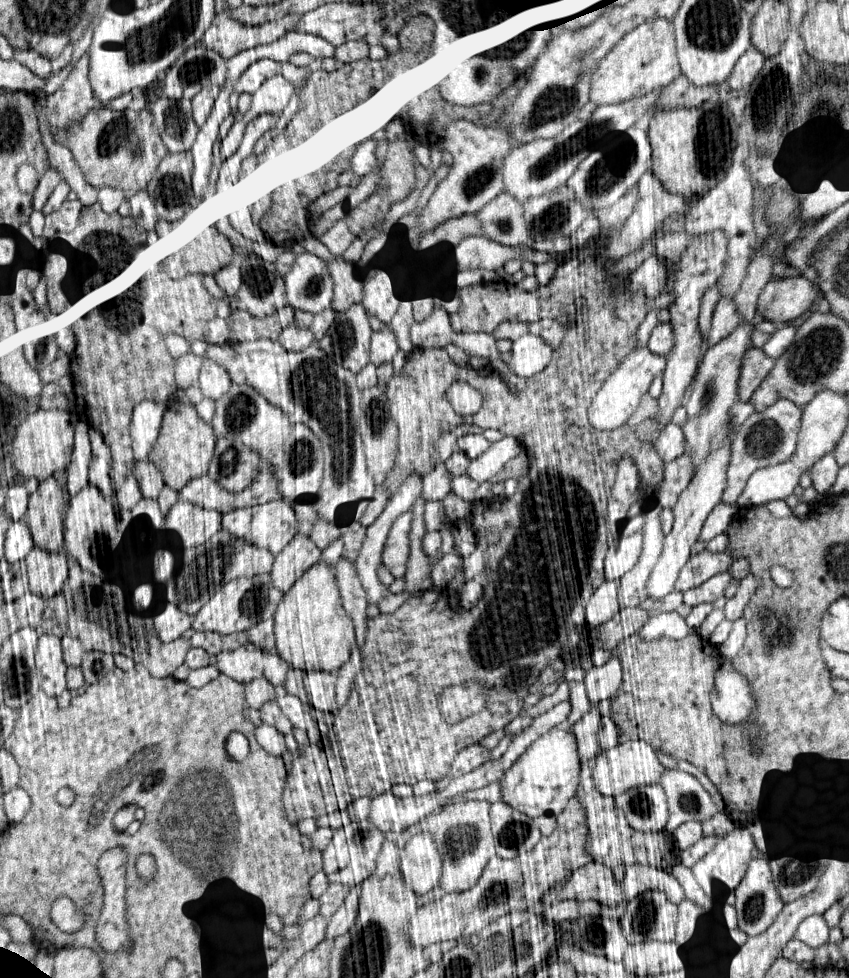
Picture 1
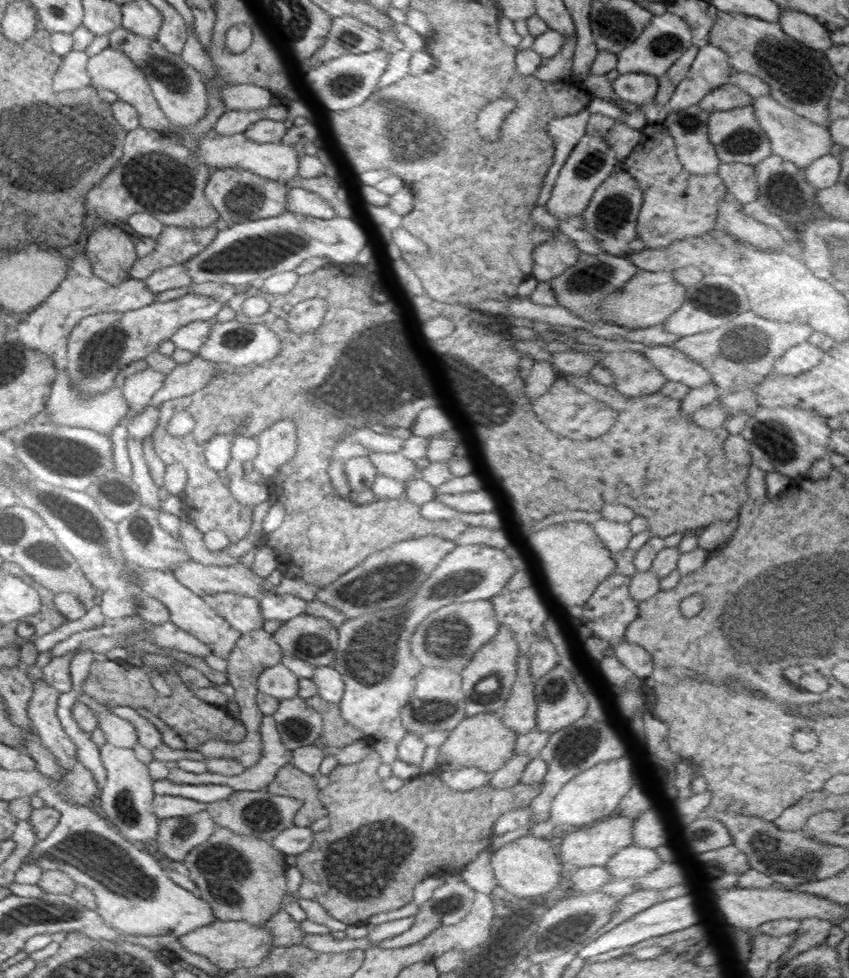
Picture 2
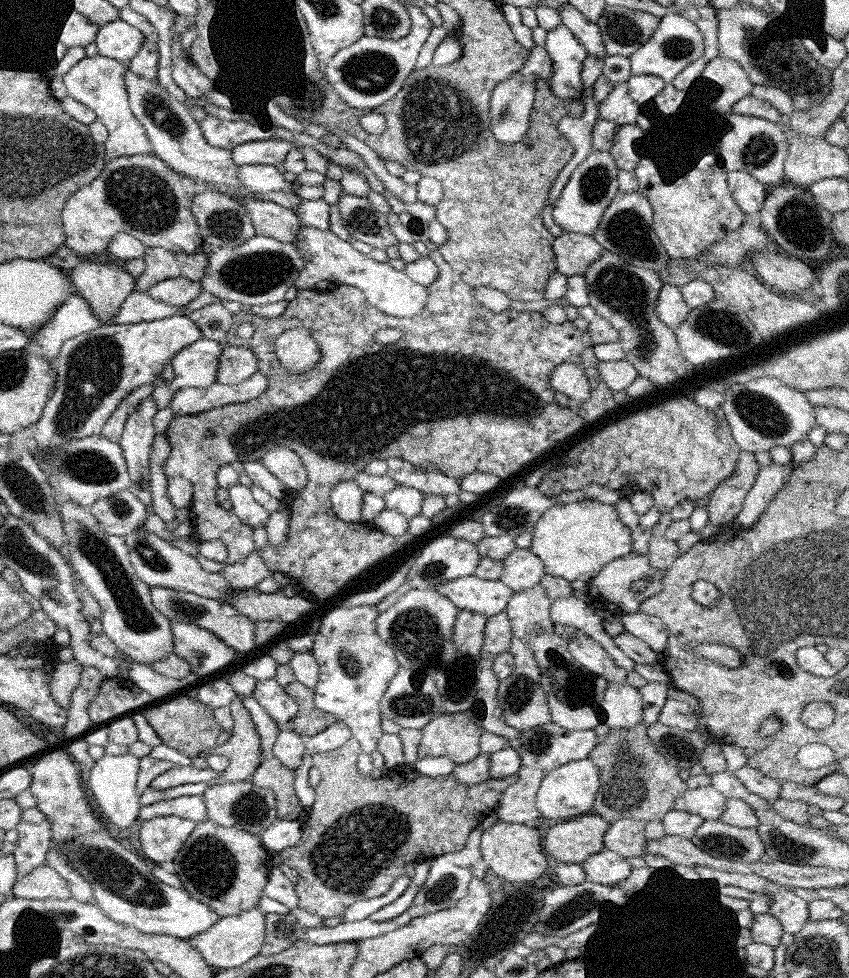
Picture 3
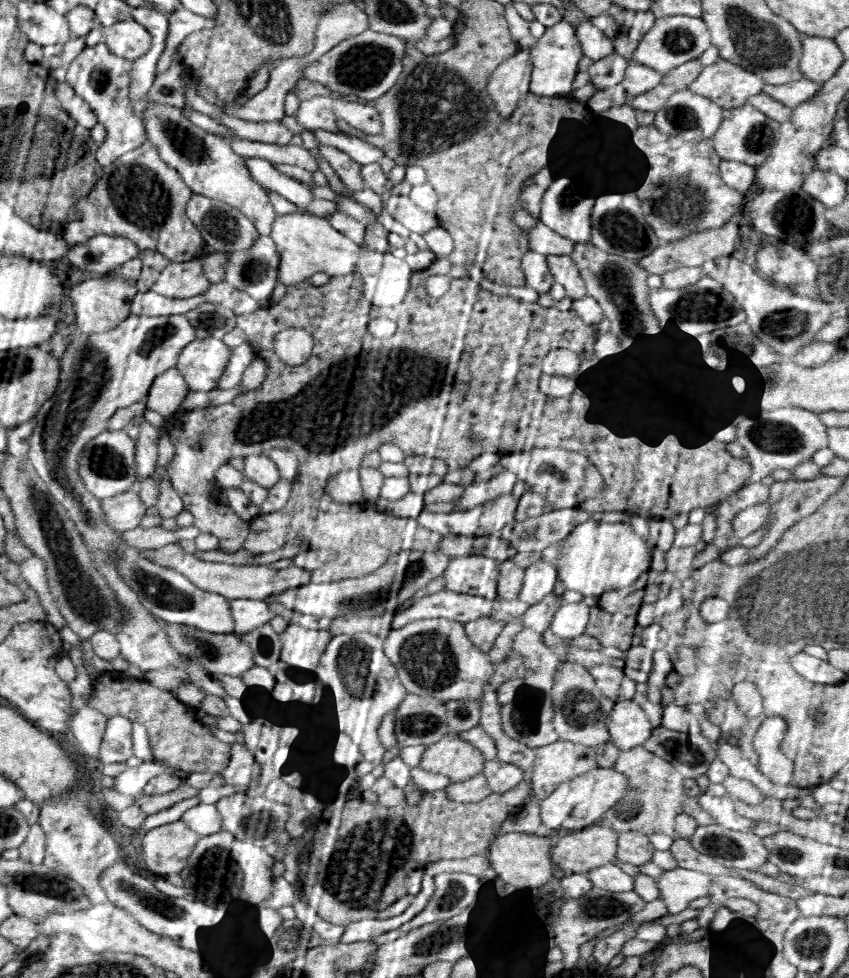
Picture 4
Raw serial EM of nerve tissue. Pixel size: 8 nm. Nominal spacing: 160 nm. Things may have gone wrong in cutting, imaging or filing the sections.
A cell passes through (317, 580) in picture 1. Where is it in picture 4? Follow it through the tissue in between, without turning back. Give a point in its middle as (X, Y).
(596, 558)

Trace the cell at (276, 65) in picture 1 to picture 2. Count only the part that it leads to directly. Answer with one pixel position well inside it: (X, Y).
(128, 798)

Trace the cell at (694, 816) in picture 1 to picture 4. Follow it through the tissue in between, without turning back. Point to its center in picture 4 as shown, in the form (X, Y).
(566, 208)

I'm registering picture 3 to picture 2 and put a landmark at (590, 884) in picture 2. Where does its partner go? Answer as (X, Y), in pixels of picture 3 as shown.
(569, 877)

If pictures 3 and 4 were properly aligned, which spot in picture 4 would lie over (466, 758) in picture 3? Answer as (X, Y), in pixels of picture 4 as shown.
(473, 770)

